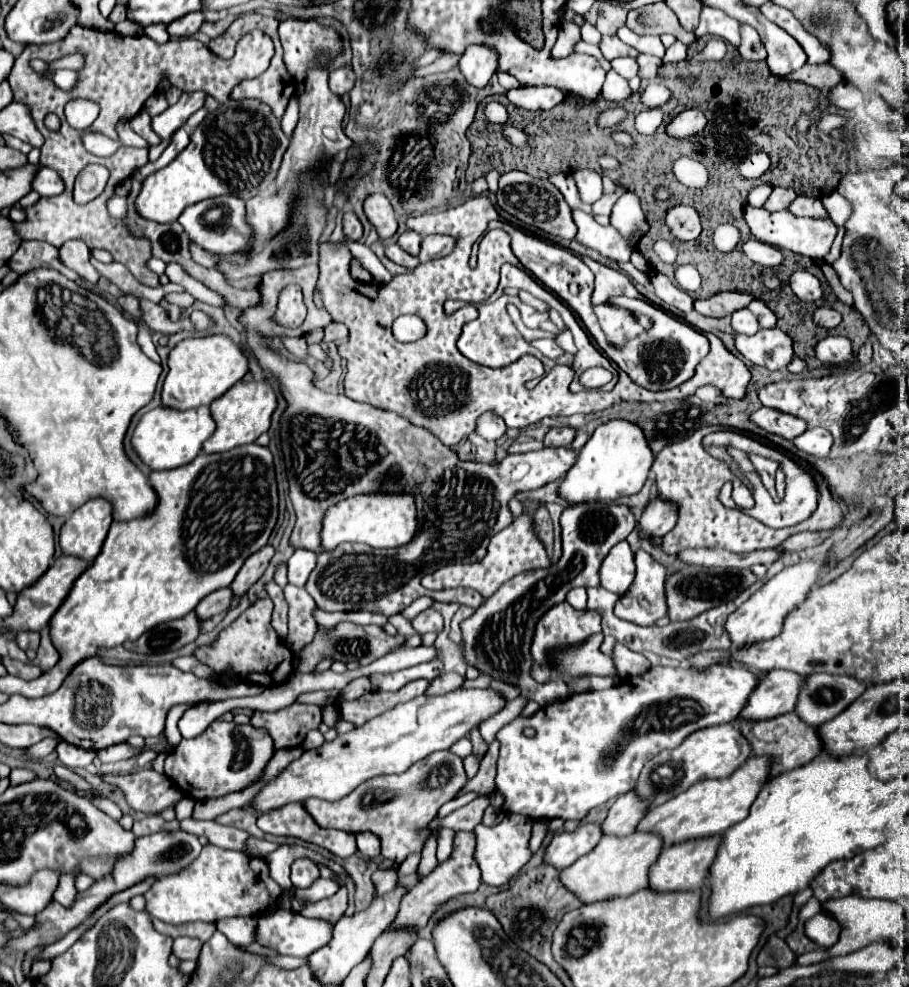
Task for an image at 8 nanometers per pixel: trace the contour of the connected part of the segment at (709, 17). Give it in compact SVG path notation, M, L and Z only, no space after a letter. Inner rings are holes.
M705 7L701 13L701 23L697 27L697 37L713 35L713 37L721 37L723 41L729 41L733 47L739 47L741 45L741 37L739 37L741 21L735 21L733 27L731 27L731 21L735 19L727 17L727 13Z

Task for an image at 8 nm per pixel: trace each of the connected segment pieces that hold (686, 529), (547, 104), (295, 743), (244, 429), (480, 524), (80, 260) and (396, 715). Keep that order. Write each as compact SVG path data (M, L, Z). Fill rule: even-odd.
M719 425L703 427L703 429L695 431L691 437L667 445L663 451L659 451L659 455L655 459L653 473L655 473L657 491L669 493L669 499L679 503L679 521L671 529L671 533L667 533L662 538L661 545L665 553L677 557L677 553L681 553L683 549L727 549L727 551L745 553L745 551L755 551L755 549L777 547L787 537L791 537L799 531L831 529L831 527L839 525L851 509L857 507L855 501L841 499L825 483L825 485L819 485L819 489L821 489L819 505L807 521L787 527L787 529L771 529L771 527L763 525L761 521L755 521L753 517L743 513L743 509L750 509L755 504L750 489L731 472L725 461L711 457L701 445L701 439L707 433L717 431L717 429L719 429ZM727 481L733 483L732 498L737 503L737 509L727 509L719 501L719 492L723 483L727 483ZM823 489L827 489L827 493Z
M515 87L507 91L507 99L523 109L551 109L563 101L563 95L555 87Z
M291 705L275 713L255 711L251 725L267 729L275 741L275 749L299 747L311 729L321 723L321 707L317 705Z
M239 381L227 393L223 393L223 397L215 399L209 407L211 407L211 415L213 415L217 427L215 427L215 433L203 443L203 453L207 453L207 455L229 451L239 445L255 443L255 439L269 429L271 413L277 407L277 397L275 397L275 391L265 381L263 383Z
M305 265L299 269L275 269L271 273L265 273L257 285L257 291L261 295L259 305L243 309L241 311L241 325L245 327L247 333L247 343L261 363L263 369L271 371L273 377L279 381L281 395L287 401L287 407L281 415L281 449L283 449L283 459L287 467L287 479L289 479L289 497L293 501L293 509L297 515L293 533L289 543L295 549L319 549L319 529L323 521L323 513L331 507L337 505L339 501L355 495L367 495L367 493L413 493L415 505L417 505L417 531L411 543L401 545L397 549L373 549L363 543L343 543L337 549L319 549L319 561L315 569L311 571L311 577L305 583L305 589L309 595L315 599L317 607L323 611L371 611L371 613L381 613L381 615L395 615L401 613L405 607L409 607L417 597L429 595L435 601L455 601L461 605L469 605L477 609L483 603L483 597L475 593L475 589L441 589L441 591L429 591L421 587L421 577L425 573L433 573L441 561L479 561L487 553L489 539L507 527L513 521L513 515L509 513L509 499L517 491L527 491L527 489L537 489L545 483L557 481L567 475L567 469L575 463L577 451L571 447L543 447L539 451L531 453L521 453L521 455L507 455L499 465L489 465L489 463L467 463L459 461L459 457L445 447L439 439L435 439L433 433L429 433L423 427L411 425L407 419L399 417L397 413L385 411L385 409L375 409L373 405L353 401L341 393L331 395L313 385L313 369L303 363L303 361L291 361L285 355L277 353L271 347L271 339L277 335L305 335L305 329L315 329L315 327L325 327L325 323L331 323L331 317L327 311L319 311L313 305L313 287L319 277L319 267L317 265ZM297 283L307 291L307 319L303 321L301 327L297 329L283 329L271 321L271 315L275 311L275 303L279 297L279 291L289 285Z
M67 241L65 245L61 245L59 255L61 255L61 261L63 261L69 269L75 269L83 279L87 279L89 283L97 285L99 273L97 273L97 269L89 263L89 247L87 247L83 241Z
M455 689L441 697L415 697L371 719L367 725L337 735L335 741L323 743L319 749L305 751L275 781L267 783L253 803L259 813L265 813L307 797L337 801L371 777L401 773L429 753L449 749L457 739L465 737L475 725L499 713L503 707L505 699L491 689Z

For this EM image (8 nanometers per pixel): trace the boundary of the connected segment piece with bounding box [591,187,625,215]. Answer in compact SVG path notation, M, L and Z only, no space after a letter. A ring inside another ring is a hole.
M617 187L617 191L615 191L613 195L603 195L599 201L595 201L595 203L591 205L593 215L609 215L615 199L617 199L619 195L623 195L623 193L625 193L625 189L623 189L623 187Z

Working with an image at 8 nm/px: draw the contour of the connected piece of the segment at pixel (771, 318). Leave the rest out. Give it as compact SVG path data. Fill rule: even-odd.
M753 299L751 301L751 305L747 307L751 313L755 313L755 317L759 319L759 325L761 327L775 327L775 321L777 321L777 317L775 317L775 313L763 303L763 301L757 301L757 299Z

